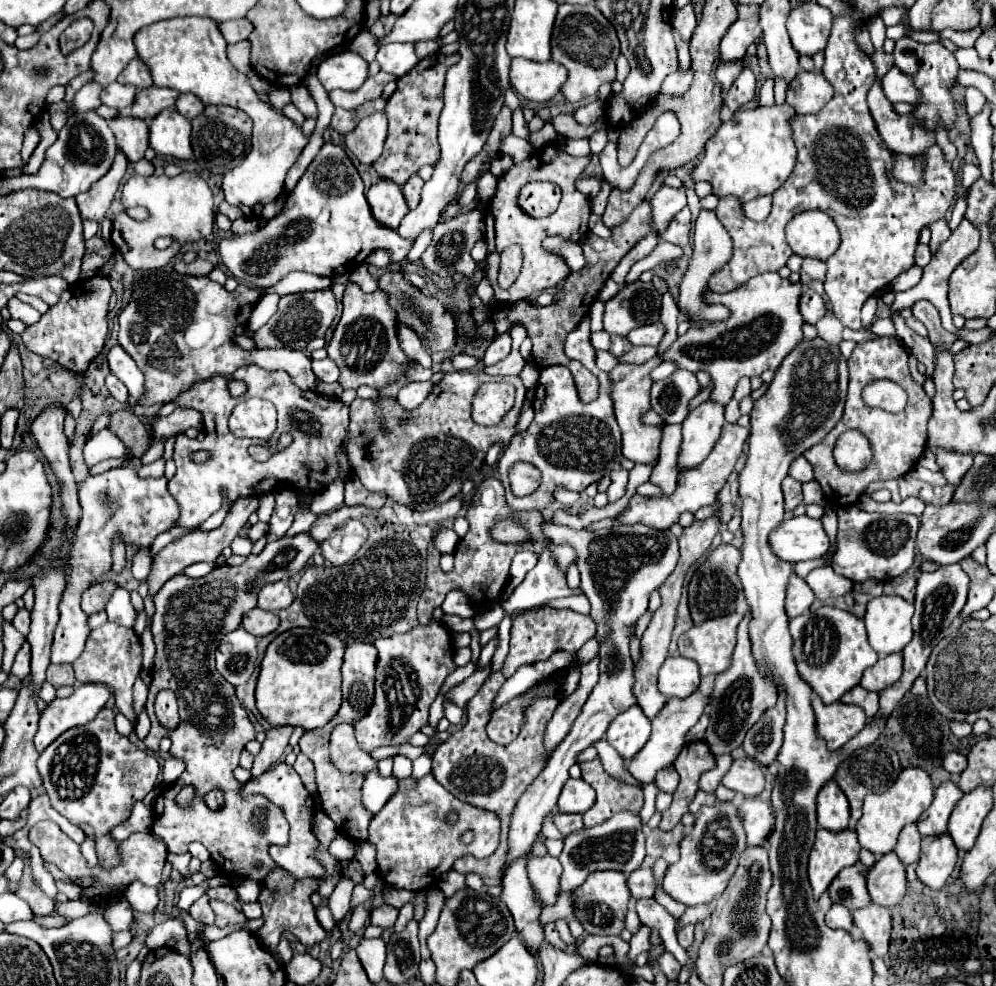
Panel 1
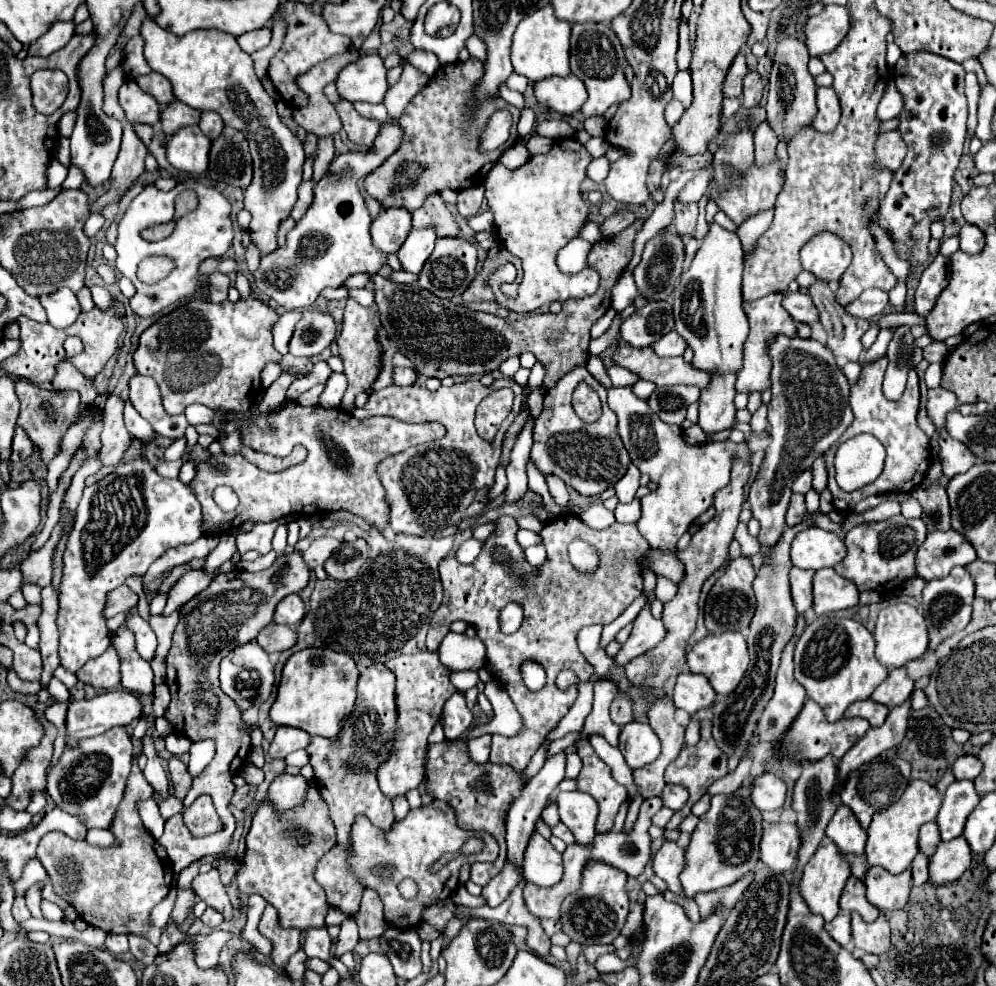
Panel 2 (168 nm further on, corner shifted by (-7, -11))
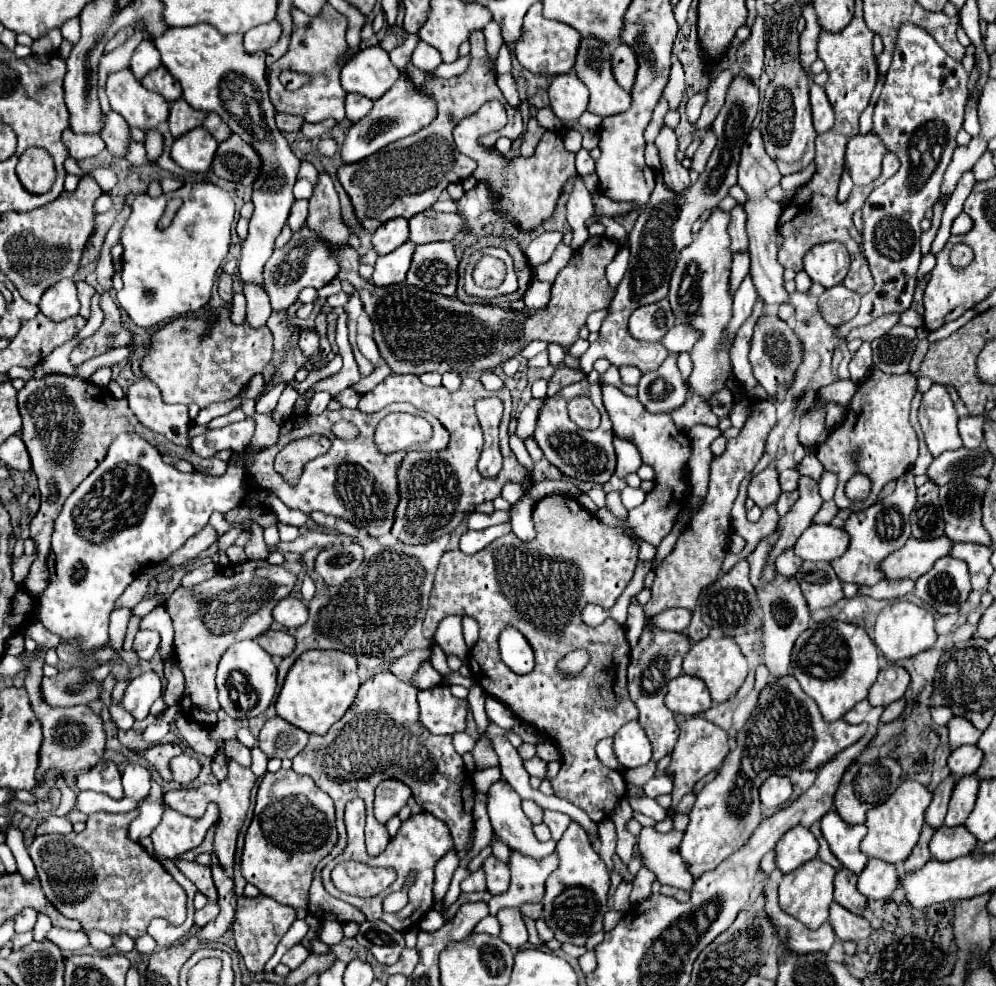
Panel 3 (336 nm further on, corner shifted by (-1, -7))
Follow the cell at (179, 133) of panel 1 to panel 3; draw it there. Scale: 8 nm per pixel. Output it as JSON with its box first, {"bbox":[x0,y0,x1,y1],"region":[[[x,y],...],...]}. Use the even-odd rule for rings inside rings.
{"bbox":[170,127,218,173],"region":[[[198,127],[178,137],[172,145],[170,155],[184,171],[206,173],[210,171],[216,147],[218,147],[218,141],[204,127]]]}

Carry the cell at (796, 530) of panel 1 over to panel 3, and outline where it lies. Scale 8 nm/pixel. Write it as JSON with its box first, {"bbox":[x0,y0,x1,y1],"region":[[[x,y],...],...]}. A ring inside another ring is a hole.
{"bbox":[794,523,848,561],"region":[[[812,523],[796,541],[794,553],[804,561],[832,561],[848,549],[848,533],[832,525]]]}

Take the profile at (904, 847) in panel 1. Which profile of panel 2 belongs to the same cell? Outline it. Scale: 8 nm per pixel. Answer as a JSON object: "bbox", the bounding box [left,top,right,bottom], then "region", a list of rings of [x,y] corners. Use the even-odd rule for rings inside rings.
{"bbox":[920,821,940,857],"region":[[[936,821],[924,823],[924,825],[920,827],[920,851],[930,857],[930,855],[936,851],[938,843],[940,843],[940,831],[938,831]]]}

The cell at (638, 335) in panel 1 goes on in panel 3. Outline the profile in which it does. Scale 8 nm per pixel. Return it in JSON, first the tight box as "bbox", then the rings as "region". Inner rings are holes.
{"bbox":[662,325,698,353],"region":[[[674,325],[666,337],[662,339],[662,345],[670,351],[670,353],[684,353],[690,351],[694,347],[694,343],[698,341],[698,333],[696,329],[692,329],[690,325]]]}

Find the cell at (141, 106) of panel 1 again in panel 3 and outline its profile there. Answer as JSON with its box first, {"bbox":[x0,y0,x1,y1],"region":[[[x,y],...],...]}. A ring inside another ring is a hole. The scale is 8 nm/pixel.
{"bbox":[168,99,206,137],"region":[[[178,99],[178,101],[170,103],[168,125],[170,125],[170,133],[172,133],[172,137],[180,137],[180,135],[188,133],[190,129],[202,125],[204,117],[206,117],[204,111],[196,111],[196,109],[192,109],[184,99]]]}

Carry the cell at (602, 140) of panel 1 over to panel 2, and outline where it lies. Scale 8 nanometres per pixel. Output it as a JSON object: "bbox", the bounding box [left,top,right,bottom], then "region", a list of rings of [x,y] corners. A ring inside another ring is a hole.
{"bbox":[586,157,610,183],"region":[[[598,157],[588,165],[586,177],[592,179],[594,183],[602,183],[608,177],[608,167],[610,167],[610,161],[606,157]]]}

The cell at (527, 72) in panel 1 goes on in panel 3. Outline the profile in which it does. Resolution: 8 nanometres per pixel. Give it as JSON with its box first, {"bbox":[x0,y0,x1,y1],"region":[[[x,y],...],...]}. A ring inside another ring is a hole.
{"bbox":[548,73,588,121],"region":[[[574,73],[556,75],[548,87],[550,107],[562,121],[578,121],[588,105],[588,89]]]}

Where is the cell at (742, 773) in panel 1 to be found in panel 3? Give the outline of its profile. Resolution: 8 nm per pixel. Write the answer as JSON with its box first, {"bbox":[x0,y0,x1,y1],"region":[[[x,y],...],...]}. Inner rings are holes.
{"bbox":[760,775,792,807],"region":[[[772,775],[760,787],[760,801],[764,807],[782,807],[792,795],[792,783],[788,777]]]}

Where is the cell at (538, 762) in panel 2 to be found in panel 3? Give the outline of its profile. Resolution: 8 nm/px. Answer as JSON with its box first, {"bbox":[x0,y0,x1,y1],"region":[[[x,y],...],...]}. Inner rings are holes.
{"bbox":[492,835,510,863],"region":[[[492,835],[492,853],[504,863],[510,861],[510,847],[506,843],[502,843],[496,835]]]}

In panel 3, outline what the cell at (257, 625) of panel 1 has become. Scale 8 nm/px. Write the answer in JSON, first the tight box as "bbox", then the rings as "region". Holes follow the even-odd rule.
{"bbox":[258,629,296,657],"region":[[[268,629],[266,633],[262,633],[258,637],[258,645],[266,653],[270,653],[272,657],[286,657],[286,655],[290,655],[294,651],[296,641],[294,641],[294,637],[286,629],[284,631],[272,631],[272,629]]]}

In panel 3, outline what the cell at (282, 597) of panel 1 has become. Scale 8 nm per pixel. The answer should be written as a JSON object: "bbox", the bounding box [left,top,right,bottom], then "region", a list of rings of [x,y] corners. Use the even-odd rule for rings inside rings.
{"bbox":[272,595,308,631],"region":[[[288,595],[274,607],[272,615],[274,615],[274,621],[288,627],[288,631],[294,631],[294,627],[300,627],[302,623],[306,623],[308,609],[300,599]]]}

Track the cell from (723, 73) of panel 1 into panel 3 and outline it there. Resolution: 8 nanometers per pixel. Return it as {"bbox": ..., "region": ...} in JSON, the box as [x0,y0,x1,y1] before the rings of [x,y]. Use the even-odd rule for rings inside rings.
{"bbox":[686,93,705,123],"region":[[[697,93],[689,99],[686,107],[686,115],[691,123],[695,123],[699,118],[705,101],[705,93]]]}

